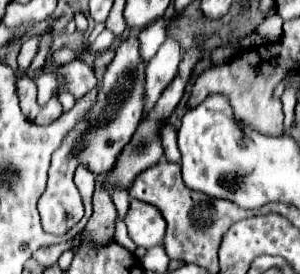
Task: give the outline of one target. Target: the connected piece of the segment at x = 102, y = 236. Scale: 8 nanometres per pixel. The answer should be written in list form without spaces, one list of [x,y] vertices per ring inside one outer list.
[[[103,175],[97,177],[97,187],[95,187],[95,195],[93,195],[93,215],[87,223],[87,227],[81,231],[81,243],[97,243],[99,245],[107,245],[109,241],[113,241],[113,233],[115,233],[115,221],[117,221],[117,213],[115,213],[115,205],[107,193],[107,189],[103,189]]]

